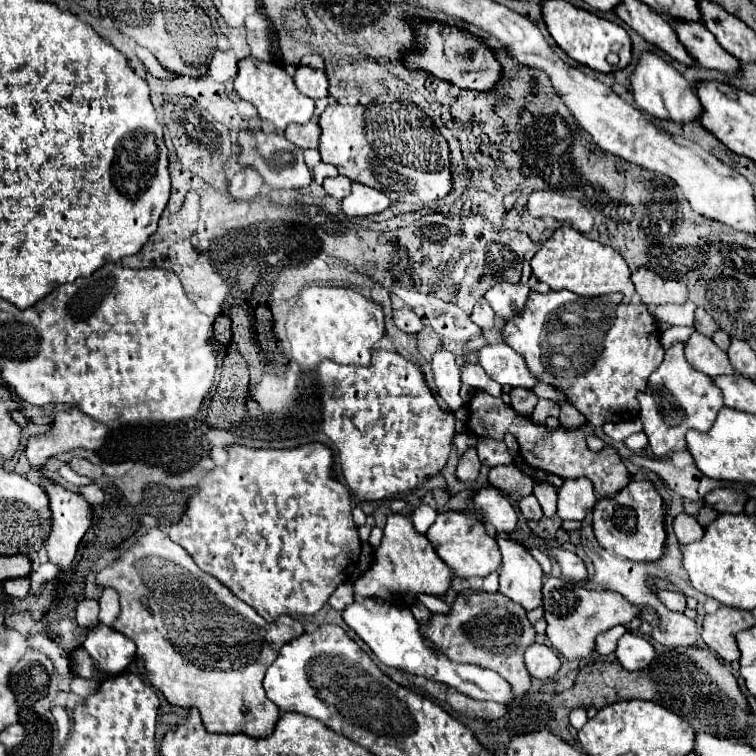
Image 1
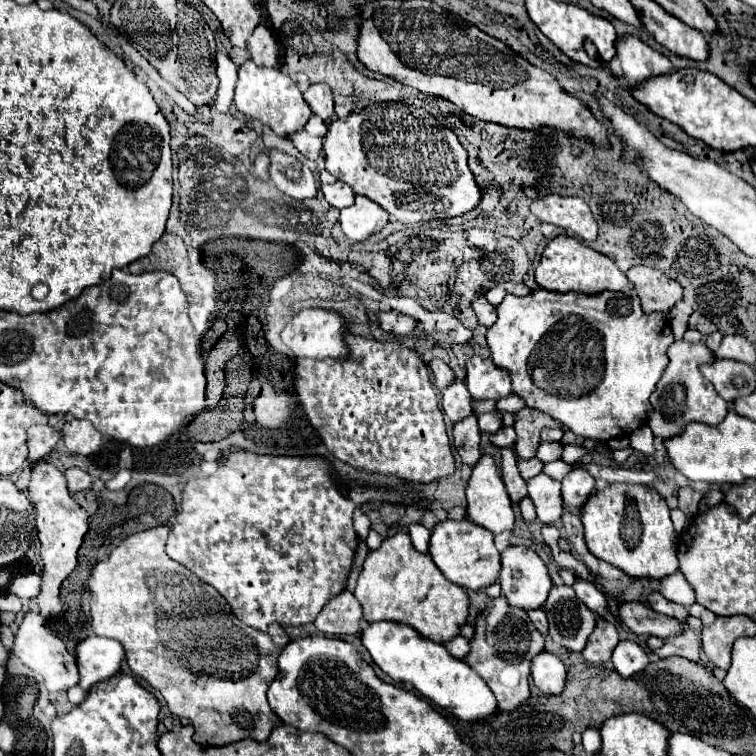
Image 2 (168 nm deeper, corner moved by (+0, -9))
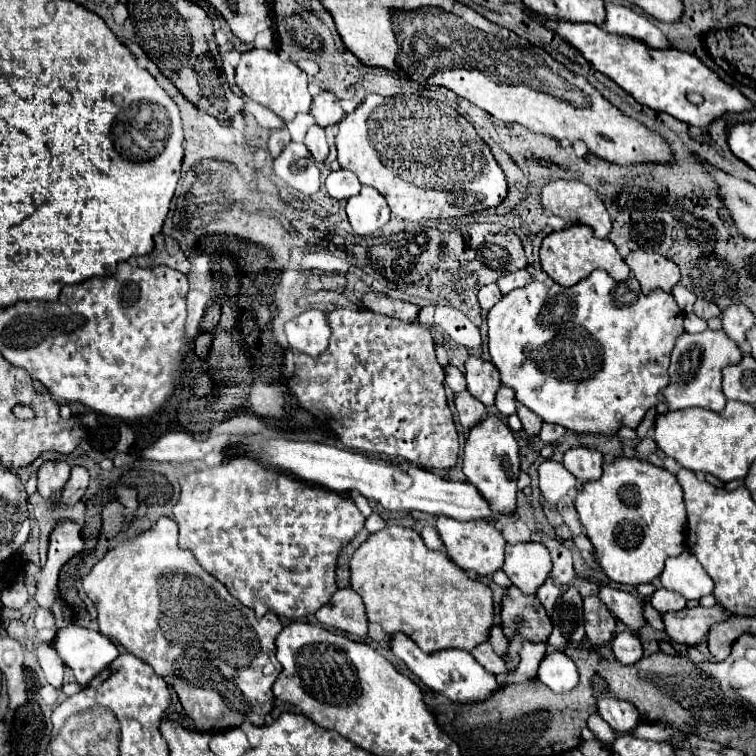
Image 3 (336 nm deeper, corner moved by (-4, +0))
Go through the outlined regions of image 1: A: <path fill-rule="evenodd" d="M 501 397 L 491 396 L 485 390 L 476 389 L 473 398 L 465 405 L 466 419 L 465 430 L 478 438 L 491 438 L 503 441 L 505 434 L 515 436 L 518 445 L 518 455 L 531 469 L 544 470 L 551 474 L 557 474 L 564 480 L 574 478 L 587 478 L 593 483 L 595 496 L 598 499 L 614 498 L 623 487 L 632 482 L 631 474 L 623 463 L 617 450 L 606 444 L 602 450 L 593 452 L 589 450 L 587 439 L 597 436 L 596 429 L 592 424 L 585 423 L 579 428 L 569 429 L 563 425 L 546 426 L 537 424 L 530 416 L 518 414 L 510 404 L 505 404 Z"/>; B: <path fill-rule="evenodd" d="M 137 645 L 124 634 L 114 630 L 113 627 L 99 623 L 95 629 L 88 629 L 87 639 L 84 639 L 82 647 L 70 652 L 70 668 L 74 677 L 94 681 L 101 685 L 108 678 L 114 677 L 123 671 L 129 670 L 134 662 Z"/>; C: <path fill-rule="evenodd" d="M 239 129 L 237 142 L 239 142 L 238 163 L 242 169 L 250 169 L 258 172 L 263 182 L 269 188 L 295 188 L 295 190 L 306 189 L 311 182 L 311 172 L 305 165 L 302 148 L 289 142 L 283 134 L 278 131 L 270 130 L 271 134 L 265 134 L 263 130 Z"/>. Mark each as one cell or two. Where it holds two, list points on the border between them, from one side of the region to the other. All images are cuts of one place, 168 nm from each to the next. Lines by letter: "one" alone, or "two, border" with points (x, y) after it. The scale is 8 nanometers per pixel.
A: one
B: two, border (82, 646), (98, 668), (113, 675)
C: one

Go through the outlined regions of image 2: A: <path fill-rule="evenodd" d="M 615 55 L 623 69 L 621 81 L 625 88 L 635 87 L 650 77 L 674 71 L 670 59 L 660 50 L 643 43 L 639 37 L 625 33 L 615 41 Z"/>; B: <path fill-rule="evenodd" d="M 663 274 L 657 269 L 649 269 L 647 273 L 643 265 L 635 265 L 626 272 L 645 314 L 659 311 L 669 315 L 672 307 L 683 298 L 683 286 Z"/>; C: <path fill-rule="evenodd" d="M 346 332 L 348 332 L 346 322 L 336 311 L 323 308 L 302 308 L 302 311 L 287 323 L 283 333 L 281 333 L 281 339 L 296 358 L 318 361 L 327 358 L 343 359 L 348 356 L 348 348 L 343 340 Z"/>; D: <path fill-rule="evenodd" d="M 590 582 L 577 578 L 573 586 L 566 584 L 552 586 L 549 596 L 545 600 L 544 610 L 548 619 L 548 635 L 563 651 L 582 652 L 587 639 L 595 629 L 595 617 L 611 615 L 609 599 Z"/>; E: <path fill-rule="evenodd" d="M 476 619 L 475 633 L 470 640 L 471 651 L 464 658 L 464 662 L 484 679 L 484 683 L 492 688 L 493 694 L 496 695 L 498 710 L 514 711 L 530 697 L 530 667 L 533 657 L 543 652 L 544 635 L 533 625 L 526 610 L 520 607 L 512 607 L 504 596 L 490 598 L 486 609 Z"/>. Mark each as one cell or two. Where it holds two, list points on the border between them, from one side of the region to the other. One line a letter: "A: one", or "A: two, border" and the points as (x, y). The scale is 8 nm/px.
A: one
B: one
C: one
D: two, border (572, 586), (575, 595), (596, 615)
E: one

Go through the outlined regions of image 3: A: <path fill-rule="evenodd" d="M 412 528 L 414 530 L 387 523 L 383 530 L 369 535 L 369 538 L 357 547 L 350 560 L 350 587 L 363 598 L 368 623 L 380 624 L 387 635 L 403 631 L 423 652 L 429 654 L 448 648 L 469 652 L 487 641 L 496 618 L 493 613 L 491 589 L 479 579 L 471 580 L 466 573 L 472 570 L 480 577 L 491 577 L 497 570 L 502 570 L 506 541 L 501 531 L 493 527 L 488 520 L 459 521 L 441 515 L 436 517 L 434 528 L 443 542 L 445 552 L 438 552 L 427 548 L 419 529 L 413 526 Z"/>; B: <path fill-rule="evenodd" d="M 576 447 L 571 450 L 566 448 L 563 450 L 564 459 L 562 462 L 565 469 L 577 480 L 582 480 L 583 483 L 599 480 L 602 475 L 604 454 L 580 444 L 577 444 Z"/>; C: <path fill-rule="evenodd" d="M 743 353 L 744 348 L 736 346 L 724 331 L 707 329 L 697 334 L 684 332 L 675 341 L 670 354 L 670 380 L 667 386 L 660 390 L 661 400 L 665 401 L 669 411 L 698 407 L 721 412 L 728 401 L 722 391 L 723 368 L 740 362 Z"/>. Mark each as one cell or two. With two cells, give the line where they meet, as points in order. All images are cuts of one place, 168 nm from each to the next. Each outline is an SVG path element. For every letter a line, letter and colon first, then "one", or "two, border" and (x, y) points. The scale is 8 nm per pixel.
A: two, border (445, 552), (456, 566), (466, 572)
B: one
C: one

